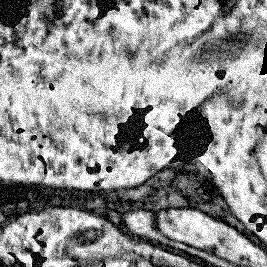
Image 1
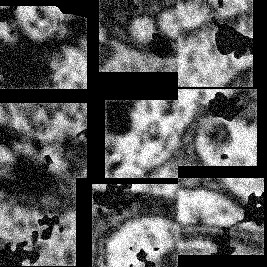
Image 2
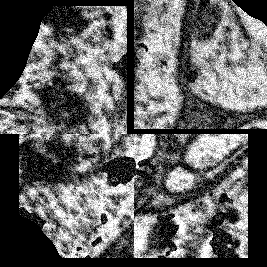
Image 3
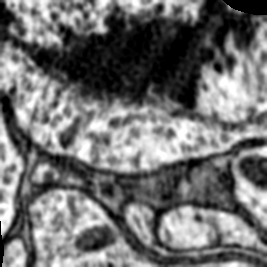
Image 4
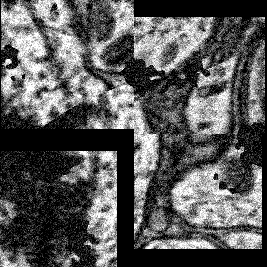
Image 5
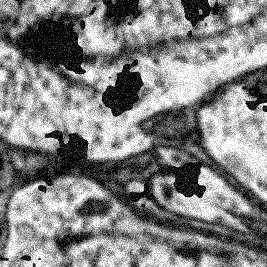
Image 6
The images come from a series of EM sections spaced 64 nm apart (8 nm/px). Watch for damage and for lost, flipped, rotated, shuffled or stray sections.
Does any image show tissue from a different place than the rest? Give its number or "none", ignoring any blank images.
none

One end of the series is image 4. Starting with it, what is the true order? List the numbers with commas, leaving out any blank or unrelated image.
4, 5, 2, 3, 6, 1

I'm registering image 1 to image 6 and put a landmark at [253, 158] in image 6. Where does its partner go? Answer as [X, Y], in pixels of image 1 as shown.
[225, 170]

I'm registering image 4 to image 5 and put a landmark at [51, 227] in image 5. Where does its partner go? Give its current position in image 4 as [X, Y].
[88, 73]

